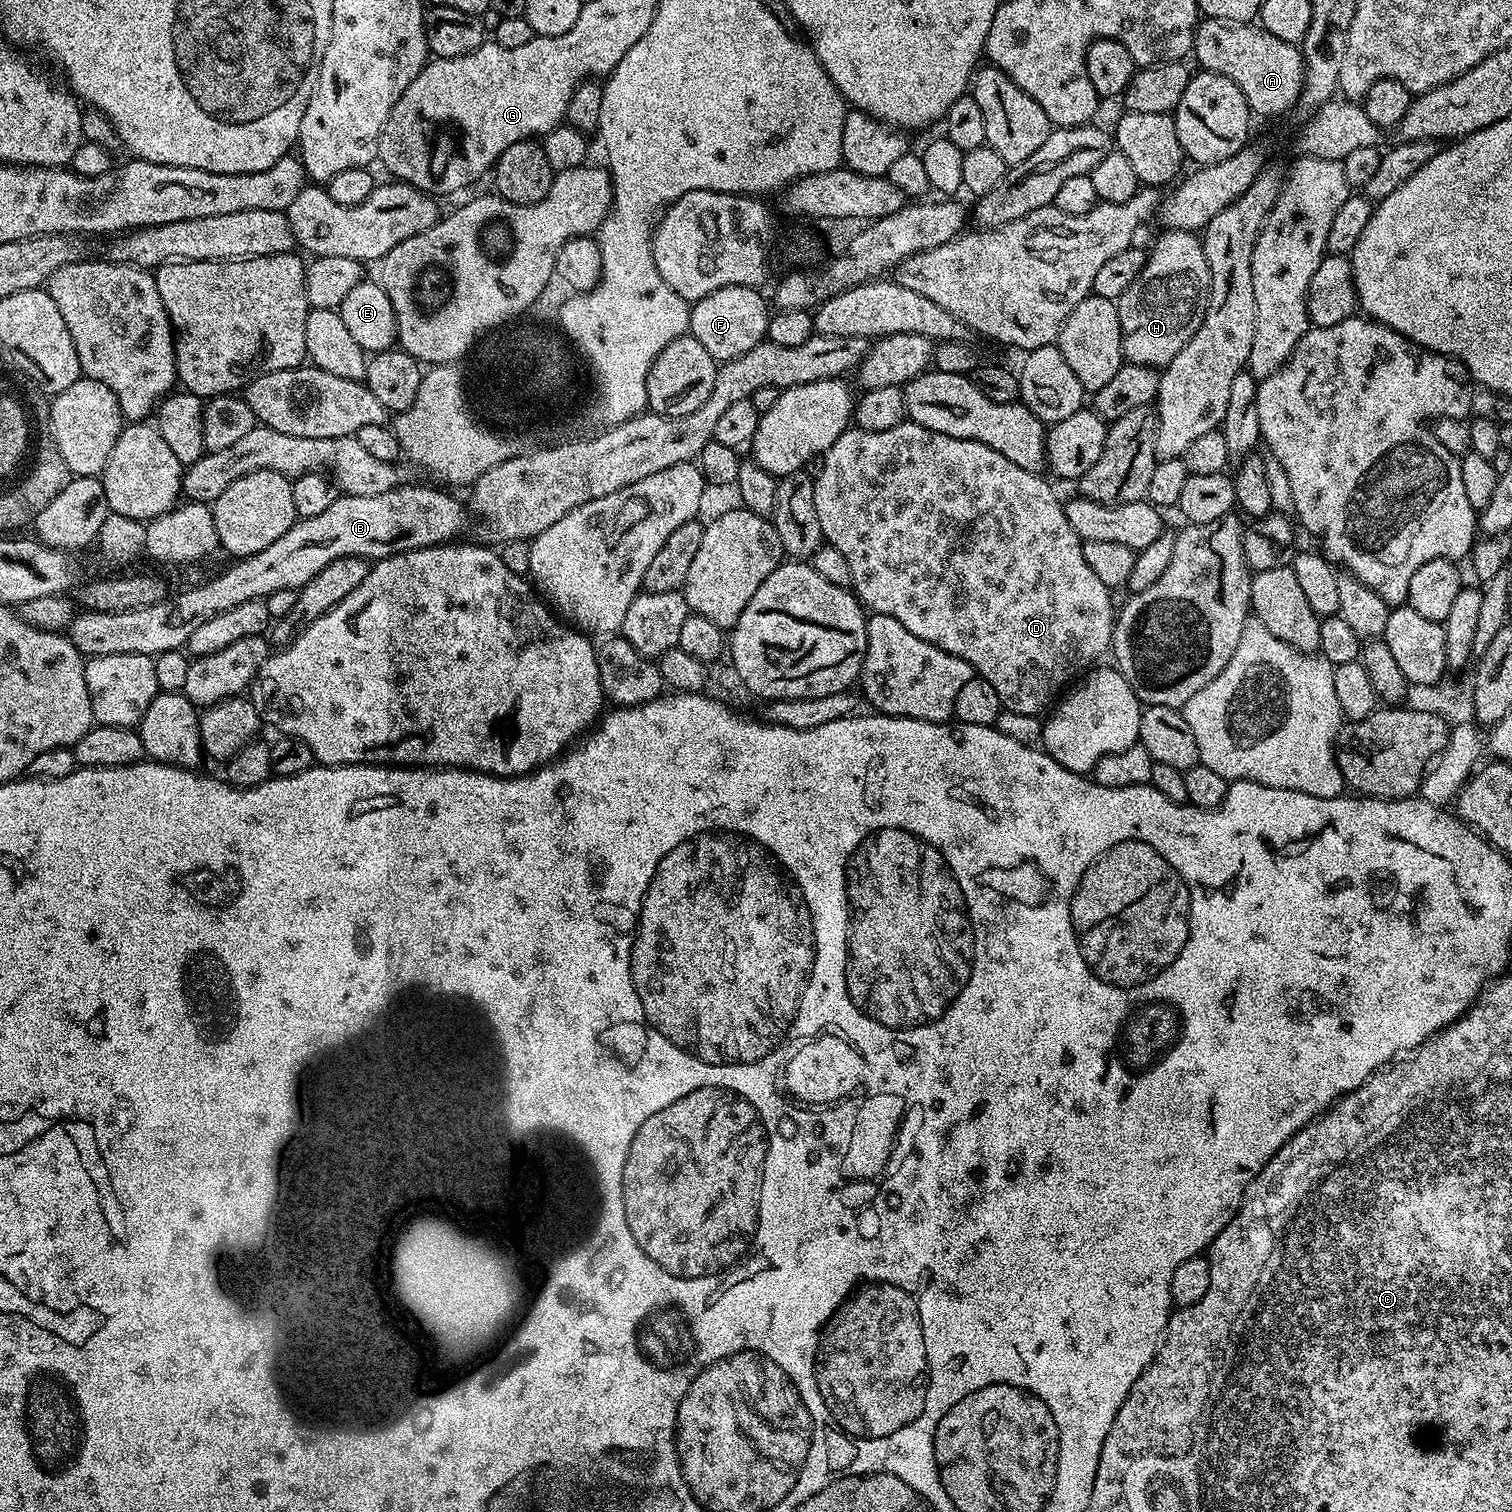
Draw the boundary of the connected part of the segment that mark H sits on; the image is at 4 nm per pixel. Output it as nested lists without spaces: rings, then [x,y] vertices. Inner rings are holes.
[[[1165,231],[1150,248],[1144,268],[1116,301],[1124,359],[1129,364],[1163,369],[1202,326],[1212,289],[1210,266],[1199,235]]]

